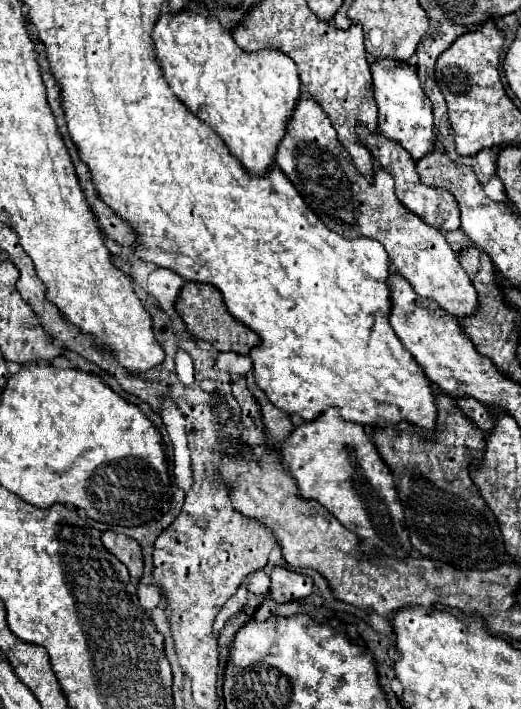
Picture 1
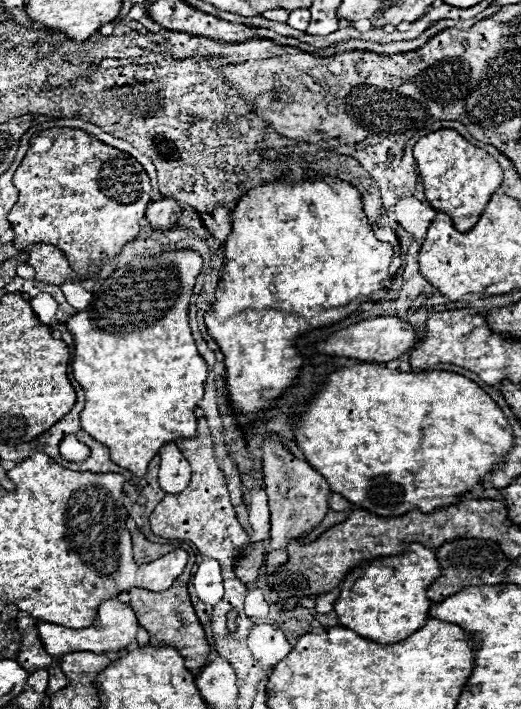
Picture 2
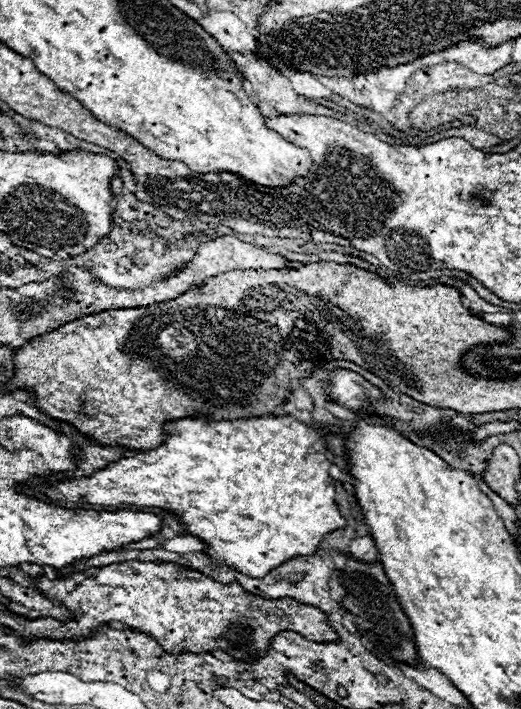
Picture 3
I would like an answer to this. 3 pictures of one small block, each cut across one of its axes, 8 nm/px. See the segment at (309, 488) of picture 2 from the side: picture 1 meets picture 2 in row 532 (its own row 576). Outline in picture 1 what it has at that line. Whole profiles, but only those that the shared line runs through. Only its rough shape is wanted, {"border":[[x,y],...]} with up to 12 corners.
{"border":[[274,566],[270,596],[284,604],[306,598],[312,578]]}

